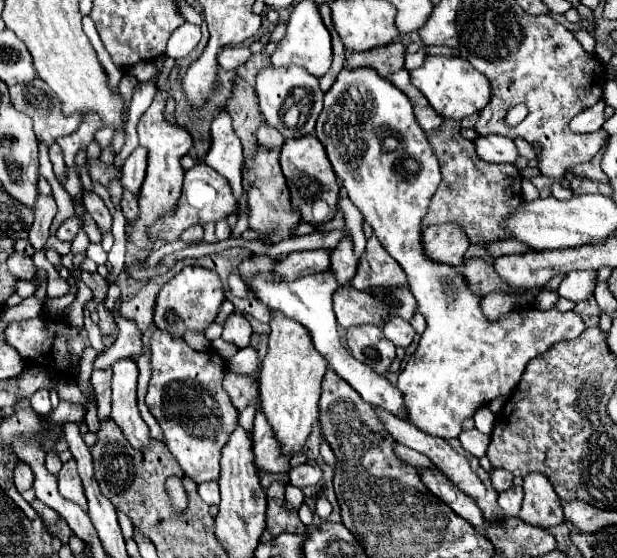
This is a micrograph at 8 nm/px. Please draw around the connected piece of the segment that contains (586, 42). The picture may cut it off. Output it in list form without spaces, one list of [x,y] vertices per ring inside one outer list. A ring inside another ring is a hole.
[[[577,30],[577,32],[575,32],[575,38],[583,44],[583,48],[585,48],[589,54],[595,54],[595,38],[593,38],[589,32]]]

